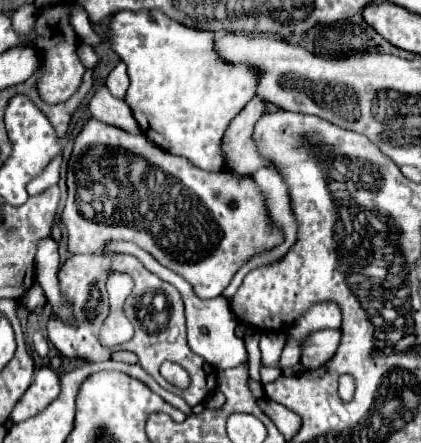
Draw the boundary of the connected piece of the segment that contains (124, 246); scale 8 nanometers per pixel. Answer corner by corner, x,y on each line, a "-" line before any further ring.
126,240
111,241
105,244
105,249
112,252
124,252
124,254
132,254
136,256
152,274
156,274
158,278
162,278
164,282
170,282
172,286
178,288
180,296
182,296
182,302
184,302
184,310
186,310
186,333
187,342
191,350
195,354
200,354
206,362
210,362
216,370
228,370
228,368
236,368
236,366
242,366
246,360
248,360
248,354
246,354
246,348
244,348
244,342
240,338
236,338
234,330
238,326
238,318
230,312
230,306
228,306
228,300
218,296
218,298
212,298
212,300
200,300
198,296
194,296
192,292
192,286
182,278
178,276
176,272
164,268
162,264
158,264
148,252
144,252
140,246
136,246
134,242
126,242

